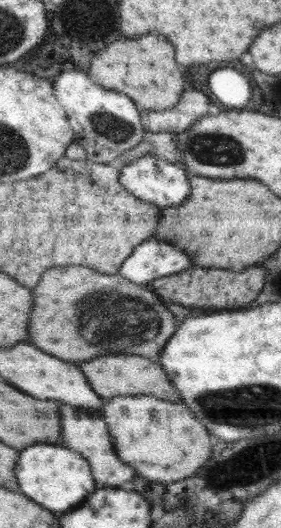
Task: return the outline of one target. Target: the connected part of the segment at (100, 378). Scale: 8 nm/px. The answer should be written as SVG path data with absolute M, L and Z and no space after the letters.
M102 355L94 360L74 362L84 373L88 386L103 400L120 395L148 394L168 402L180 402L180 395L172 386L167 372L160 363L138 355Z

